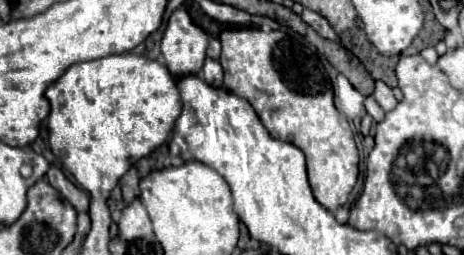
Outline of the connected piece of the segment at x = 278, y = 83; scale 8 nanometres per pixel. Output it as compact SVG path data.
M226 29L220 35L222 55L220 65L224 69L224 87L238 97L244 97L258 113L264 127L272 137L284 139L300 147L308 163L308 179L314 197L328 211L336 211L348 202L348 195L356 185L359 176L359 154L354 143L350 123L338 113L332 101L332 83L316 53L310 47L294 41L290 35L272 31L264 33L260 29Z

